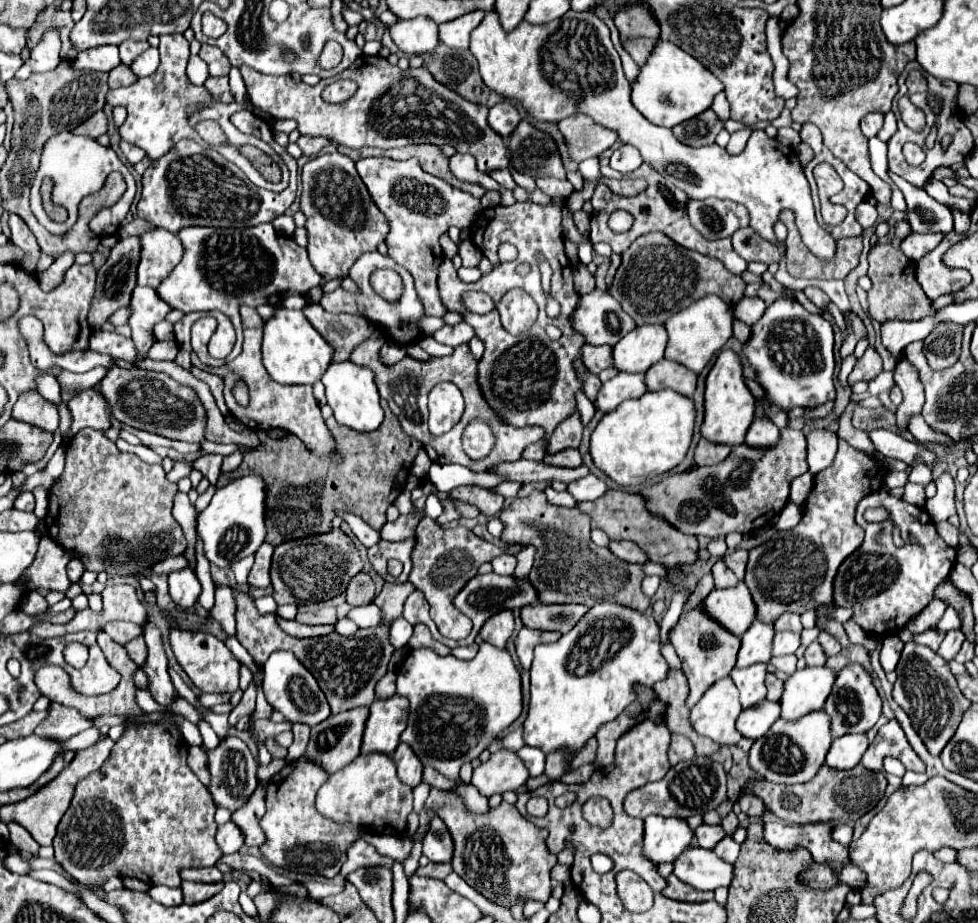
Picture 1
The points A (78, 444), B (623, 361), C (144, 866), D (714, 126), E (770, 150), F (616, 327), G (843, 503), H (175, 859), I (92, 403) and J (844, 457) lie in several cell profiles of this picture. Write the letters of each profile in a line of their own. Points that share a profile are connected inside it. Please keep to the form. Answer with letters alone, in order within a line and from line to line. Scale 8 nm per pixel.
A
B
C H
D
E
F
G J
I

